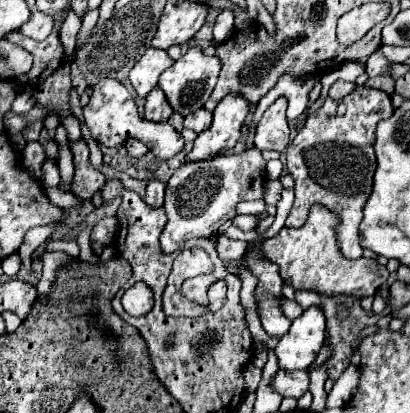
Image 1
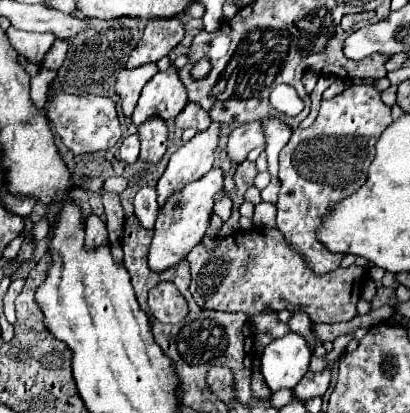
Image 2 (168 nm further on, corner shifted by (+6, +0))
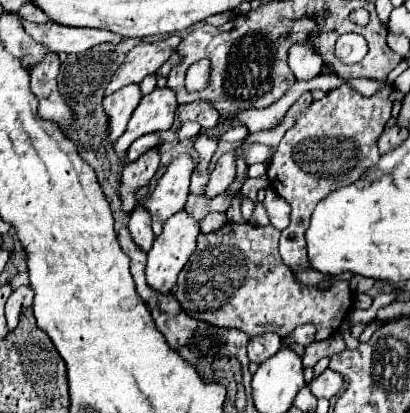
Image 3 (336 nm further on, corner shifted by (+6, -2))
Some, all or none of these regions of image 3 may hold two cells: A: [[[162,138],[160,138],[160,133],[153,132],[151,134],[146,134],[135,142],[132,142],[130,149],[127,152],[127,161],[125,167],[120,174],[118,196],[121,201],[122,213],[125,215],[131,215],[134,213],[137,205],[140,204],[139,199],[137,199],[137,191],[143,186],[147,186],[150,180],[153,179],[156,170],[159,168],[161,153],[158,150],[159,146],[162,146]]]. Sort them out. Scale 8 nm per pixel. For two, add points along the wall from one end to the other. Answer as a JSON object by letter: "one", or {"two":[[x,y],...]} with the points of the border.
{"A":{"two":[[157,149],[153,147],[134,161],[126,163]]}}

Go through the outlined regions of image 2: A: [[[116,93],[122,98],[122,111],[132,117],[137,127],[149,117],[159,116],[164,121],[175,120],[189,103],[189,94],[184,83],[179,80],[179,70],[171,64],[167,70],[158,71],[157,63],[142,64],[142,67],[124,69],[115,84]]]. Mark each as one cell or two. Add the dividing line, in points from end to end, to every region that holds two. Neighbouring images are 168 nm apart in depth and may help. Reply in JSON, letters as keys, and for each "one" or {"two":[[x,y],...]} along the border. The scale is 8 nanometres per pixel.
{"A":{"two":[[158,72],[143,86],[131,116]]}}

